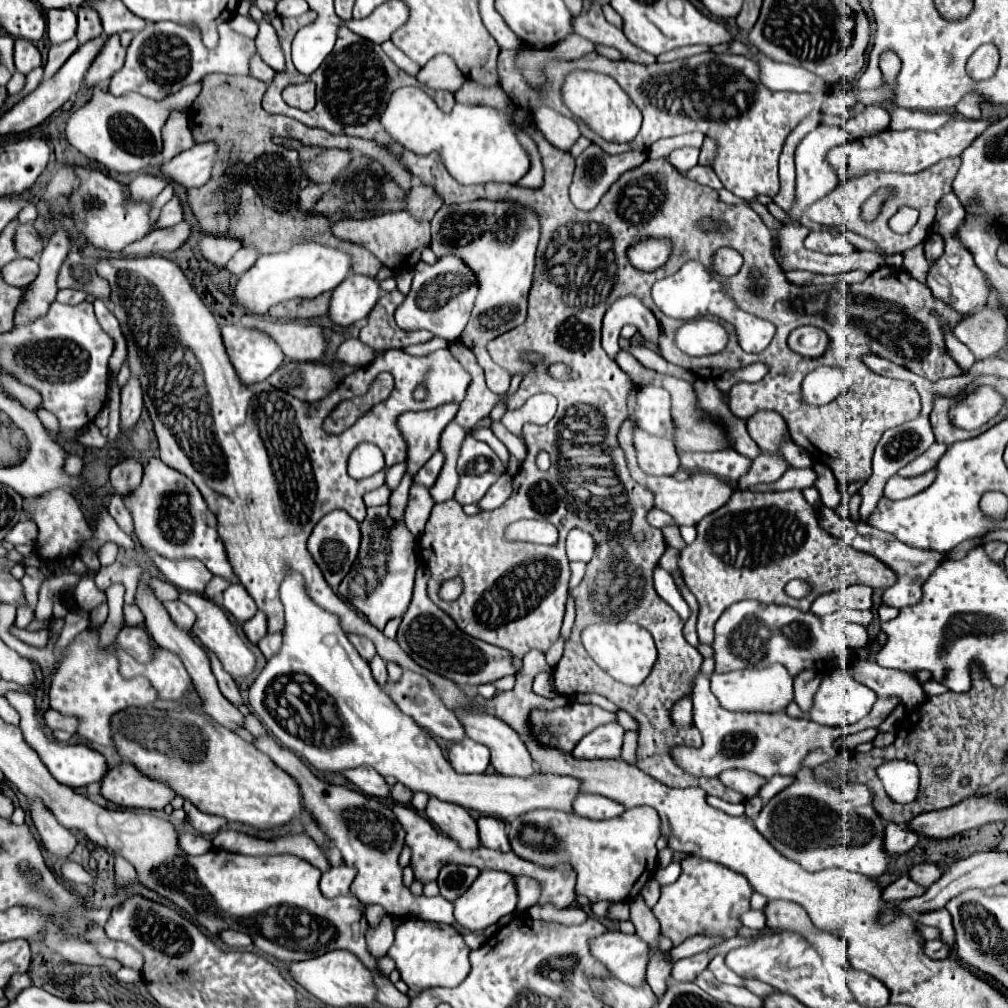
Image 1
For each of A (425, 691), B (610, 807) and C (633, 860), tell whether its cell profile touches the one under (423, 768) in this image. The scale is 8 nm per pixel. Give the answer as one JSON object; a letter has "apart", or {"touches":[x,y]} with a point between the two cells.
{"A":{"touches":[410,717]},"B":{"touches":[572,803]},"C":{"touches":[540,808]}}

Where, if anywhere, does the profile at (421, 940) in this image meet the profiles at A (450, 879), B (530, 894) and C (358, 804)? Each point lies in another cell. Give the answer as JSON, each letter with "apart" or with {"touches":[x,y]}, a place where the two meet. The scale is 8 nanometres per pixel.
{"A":"apart","B":"apart","C":{"touches":[429,920]}}

